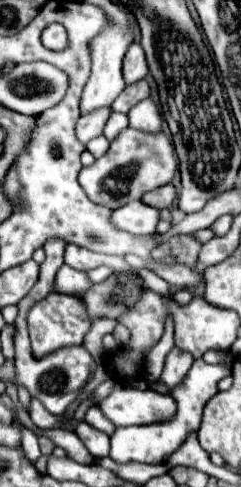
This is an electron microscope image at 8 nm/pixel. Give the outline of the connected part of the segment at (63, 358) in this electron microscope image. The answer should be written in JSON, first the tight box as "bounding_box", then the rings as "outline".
{"bounding_box":[16,324,96,414],"outline":[[[28,324],[18,326],[16,332],[16,384],[24,386],[32,398],[40,400],[42,406],[52,412],[52,414],[64,414],[66,408],[76,400],[80,390],[90,382],[96,370],[96,360],[90,356],[90,352],[82,346],[72,346],[72,348],[62,348],[54,354],[48,354],[44,358],[34,358],[30,350],[30,340],[28,340]]]}

